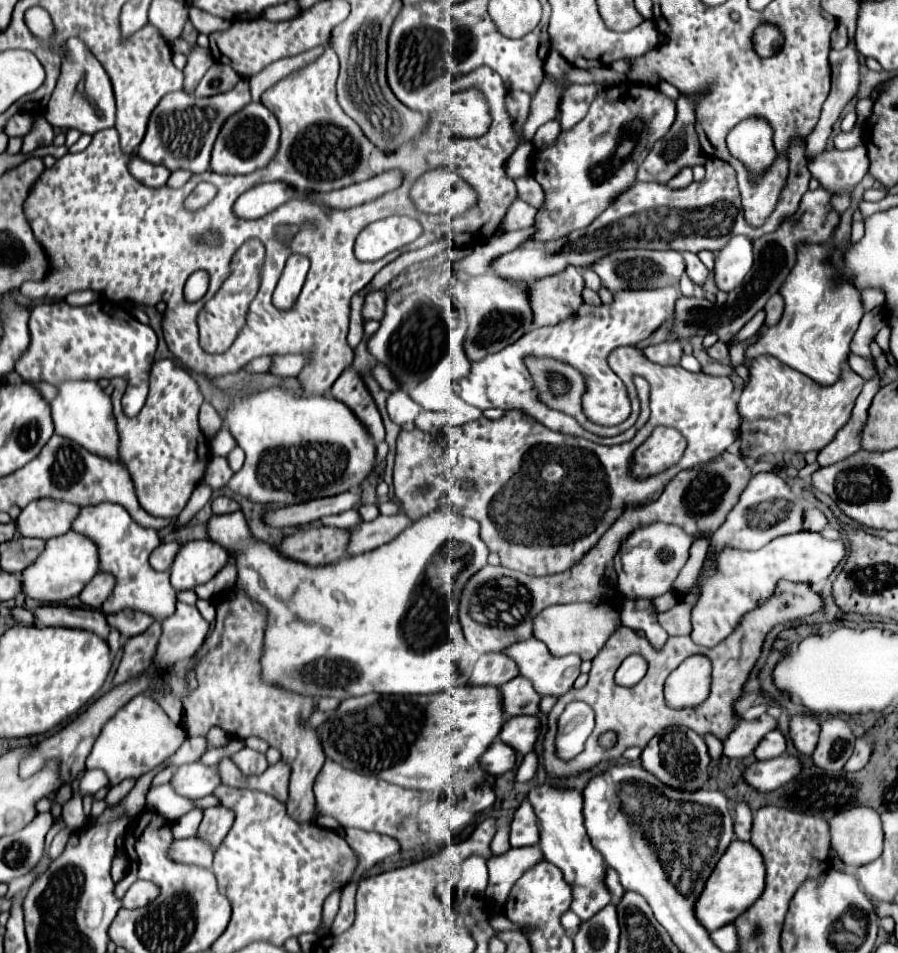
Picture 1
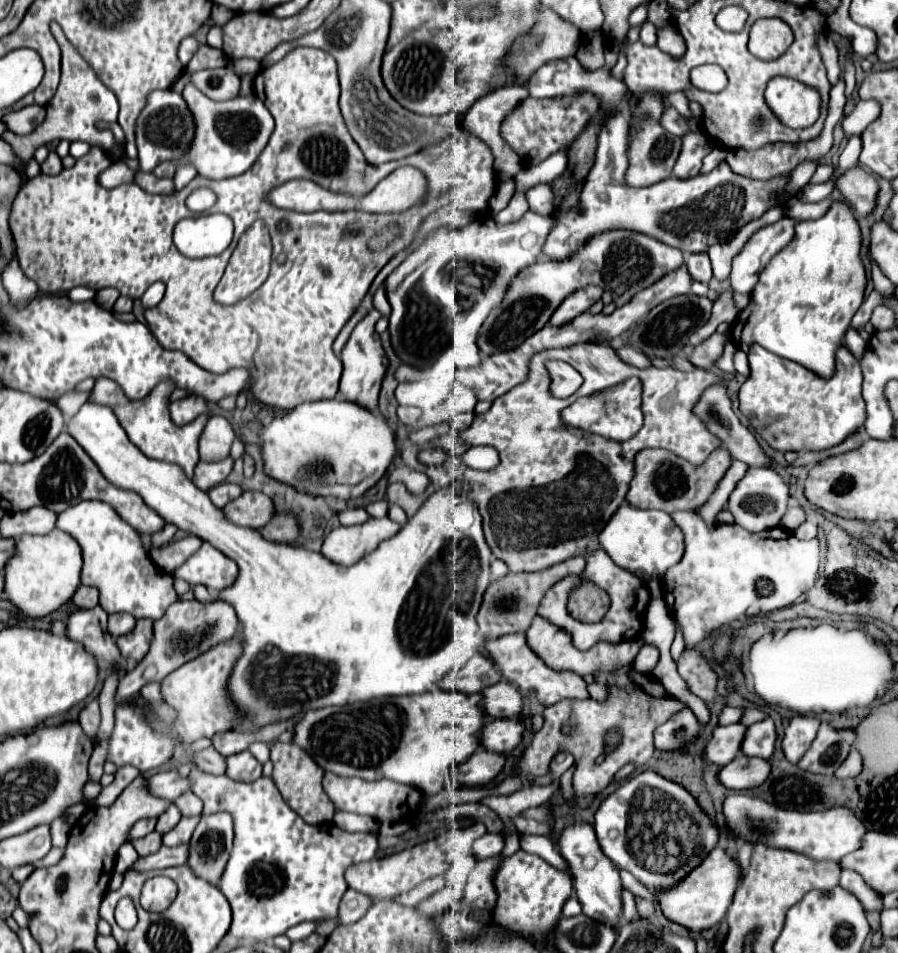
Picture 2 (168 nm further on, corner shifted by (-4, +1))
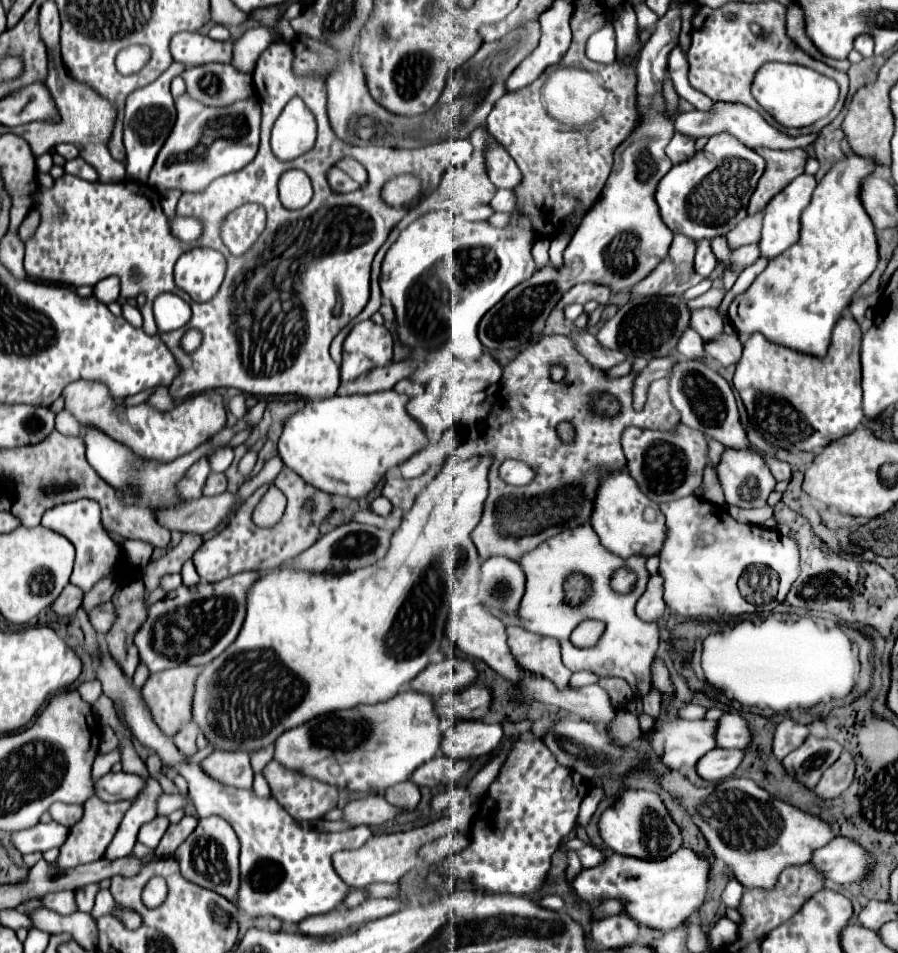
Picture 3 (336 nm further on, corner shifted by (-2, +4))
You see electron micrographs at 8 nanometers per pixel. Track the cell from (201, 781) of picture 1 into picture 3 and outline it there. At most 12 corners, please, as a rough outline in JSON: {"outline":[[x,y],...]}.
{"outline":[[108,772],[94,782],[104,802],[132,800],[146,788],[146,778]]}

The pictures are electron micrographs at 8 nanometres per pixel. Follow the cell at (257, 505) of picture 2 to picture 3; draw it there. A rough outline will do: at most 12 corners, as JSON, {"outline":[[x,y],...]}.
{"outline":[[234,492],[202,496],[172,514],[156,512],[162,526],[206,534],[238,506]]}

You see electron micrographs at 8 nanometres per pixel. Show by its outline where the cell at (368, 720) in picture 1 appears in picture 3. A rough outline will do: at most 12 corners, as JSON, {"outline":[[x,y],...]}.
{"outline":[[402,690],[284,732],[274,758],[384,790],[440,754],[440,708]]}

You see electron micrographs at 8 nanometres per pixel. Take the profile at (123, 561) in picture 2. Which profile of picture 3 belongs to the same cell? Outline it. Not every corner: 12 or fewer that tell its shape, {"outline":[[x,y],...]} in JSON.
{"outline":[[96,500],[46,510],[42,526],[76,548],[70,582],[84,592],[128,566],[124,544],[110,538]]}

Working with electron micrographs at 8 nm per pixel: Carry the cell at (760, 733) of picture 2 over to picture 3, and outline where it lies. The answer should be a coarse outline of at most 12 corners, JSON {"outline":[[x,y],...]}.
{"outline":[[740,714],[718,722],[720,748],[746,750],[754,742],[750,724]]}

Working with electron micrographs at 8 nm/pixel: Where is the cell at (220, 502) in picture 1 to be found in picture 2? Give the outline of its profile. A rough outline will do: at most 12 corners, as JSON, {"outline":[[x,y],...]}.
{"outline":[[234,483],[216,485],[208,491],[216,507],[236,499],[242,489]]}

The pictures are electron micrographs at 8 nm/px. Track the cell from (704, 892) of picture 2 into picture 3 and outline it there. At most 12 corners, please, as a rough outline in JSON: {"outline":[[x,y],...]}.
{"outline":[[612,854],[572,880],[588,902],[620,898],[668,932],[706,902],[708,858]]}

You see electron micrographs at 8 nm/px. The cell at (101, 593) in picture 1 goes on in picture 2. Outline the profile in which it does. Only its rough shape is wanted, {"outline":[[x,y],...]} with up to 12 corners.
{"outline":[[80,585],[72,603],[78,609],[98,605],[98,589]]}

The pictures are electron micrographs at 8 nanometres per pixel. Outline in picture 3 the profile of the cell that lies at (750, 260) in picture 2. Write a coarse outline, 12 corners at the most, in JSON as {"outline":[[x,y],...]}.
{"outline":[[796,176],[764,208],[760,256],[798,242],[818,182]]}

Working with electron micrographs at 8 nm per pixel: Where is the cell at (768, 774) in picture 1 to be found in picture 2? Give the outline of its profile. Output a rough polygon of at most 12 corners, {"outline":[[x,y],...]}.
{"outline":[[738,755],[718,771],[732,791],[746,791],[766,781],[770,763]]}

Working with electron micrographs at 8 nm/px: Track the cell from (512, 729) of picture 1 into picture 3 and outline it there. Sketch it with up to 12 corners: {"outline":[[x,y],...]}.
{"outline":[[458,720],[442,752],[478,758],[498,750],[504,730],[484,720]]}

